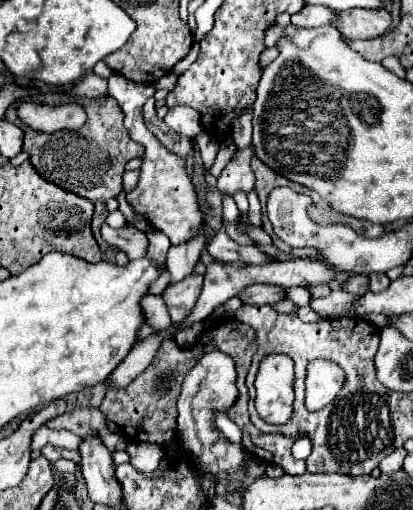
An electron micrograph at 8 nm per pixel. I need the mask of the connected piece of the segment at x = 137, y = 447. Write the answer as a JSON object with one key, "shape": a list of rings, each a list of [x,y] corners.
{"shape":[[[131,442],[126,451],[130,455],[130,463],[142,473],[156,470],[163,456],[161,447],[145,442]]]}

